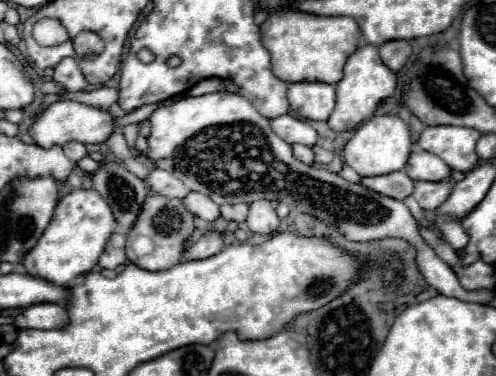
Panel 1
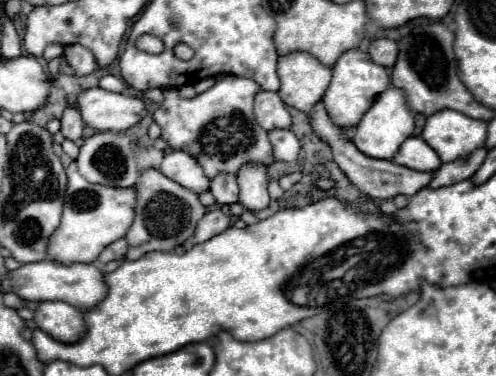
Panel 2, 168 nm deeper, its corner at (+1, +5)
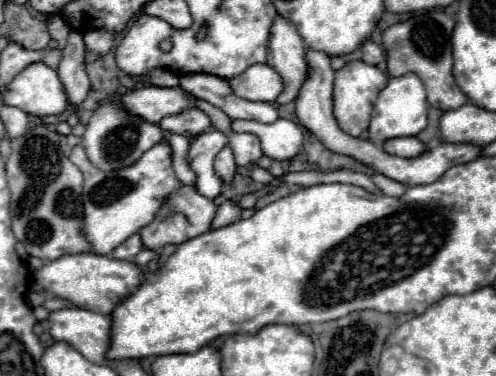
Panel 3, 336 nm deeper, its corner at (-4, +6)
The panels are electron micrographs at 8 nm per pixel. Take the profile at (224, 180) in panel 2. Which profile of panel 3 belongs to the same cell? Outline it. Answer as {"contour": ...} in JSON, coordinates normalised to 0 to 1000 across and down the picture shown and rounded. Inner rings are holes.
{"contour":[[[450,391],[438,418],[433,418],[433,455],[438,465],[454,481],[454,487],[466,487],[470,481],[470,465],[474,465],[474,423],[470,423],[470,402],[462,391]]]}

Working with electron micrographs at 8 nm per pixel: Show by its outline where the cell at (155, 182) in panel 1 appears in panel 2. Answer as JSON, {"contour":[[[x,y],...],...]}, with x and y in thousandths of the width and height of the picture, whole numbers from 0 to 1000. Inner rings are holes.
{"contour":[[[375,404],[335,410],[319,452],[331,468],[339,468],[343,479],[351,479],[355,489],[363,489],[387,511],[407,511],[407,505],[419,505],[419,495],[423,495],[423,479],[411,468],[399,431],[387,415],[379,415]]]}

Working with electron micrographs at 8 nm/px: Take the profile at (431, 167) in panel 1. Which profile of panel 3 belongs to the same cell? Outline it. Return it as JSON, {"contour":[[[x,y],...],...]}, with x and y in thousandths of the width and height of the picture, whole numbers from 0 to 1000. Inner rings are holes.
{"contour":[[[796,364],[776,375],[768,391],[776,407],[804,418],[841,418],[857,396],[857,386],[841,364]]]}

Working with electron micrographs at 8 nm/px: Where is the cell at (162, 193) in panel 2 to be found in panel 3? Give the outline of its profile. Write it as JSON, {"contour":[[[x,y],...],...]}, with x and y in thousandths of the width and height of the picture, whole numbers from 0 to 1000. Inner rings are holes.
{"contour":[[[365,497],[361,508],[353,508],[337,535],[333,545],[325,551],[325,561],[317,566],[317,577],[308,582],[308,593],[300,593],[296,604],[284,609],[284,636],[288,636],[288,652],[296,662],[329,662],[333,652],[361,652],[377,636],[389,636],[405,620],[417,620],[425,609],[425,588],[433,577],[433,561],[438,551],[429,545],[425,529],[409,524],[397,513],[397,503],[389,497]]]}

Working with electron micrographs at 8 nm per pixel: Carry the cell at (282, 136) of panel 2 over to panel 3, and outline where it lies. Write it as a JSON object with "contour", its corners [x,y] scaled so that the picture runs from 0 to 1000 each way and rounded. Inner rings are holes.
{"contour":[[[558,316],[554,327],[530,332],[518,322],[466,322],[474,354],[514,354],[526,375],[530,412],[558,428],[591,423],[611,386],[611,348],[583,316]]]}

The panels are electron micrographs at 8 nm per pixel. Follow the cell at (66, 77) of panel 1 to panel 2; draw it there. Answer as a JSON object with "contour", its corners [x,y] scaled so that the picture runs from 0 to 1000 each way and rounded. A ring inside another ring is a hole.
{"contour":[[[161,117],[133,122],[129,128],[129,160],[141,170],[141,181],[149,186],[153,202],[177,202],[198,181],[185,138]]]}

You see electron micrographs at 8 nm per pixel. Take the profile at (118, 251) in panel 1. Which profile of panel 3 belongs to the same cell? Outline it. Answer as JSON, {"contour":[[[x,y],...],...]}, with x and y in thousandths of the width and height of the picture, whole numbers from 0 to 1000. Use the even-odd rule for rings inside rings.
{"contour":[[[272,620],[272,625],[264,625],[256,641],[248,641],[248,646],[228,668],[228,684],[232,684],[232,689],[248,689],[248,694],[256,694],[256,689],[268,689],[284,662],[288,662],[284,625]]]}

